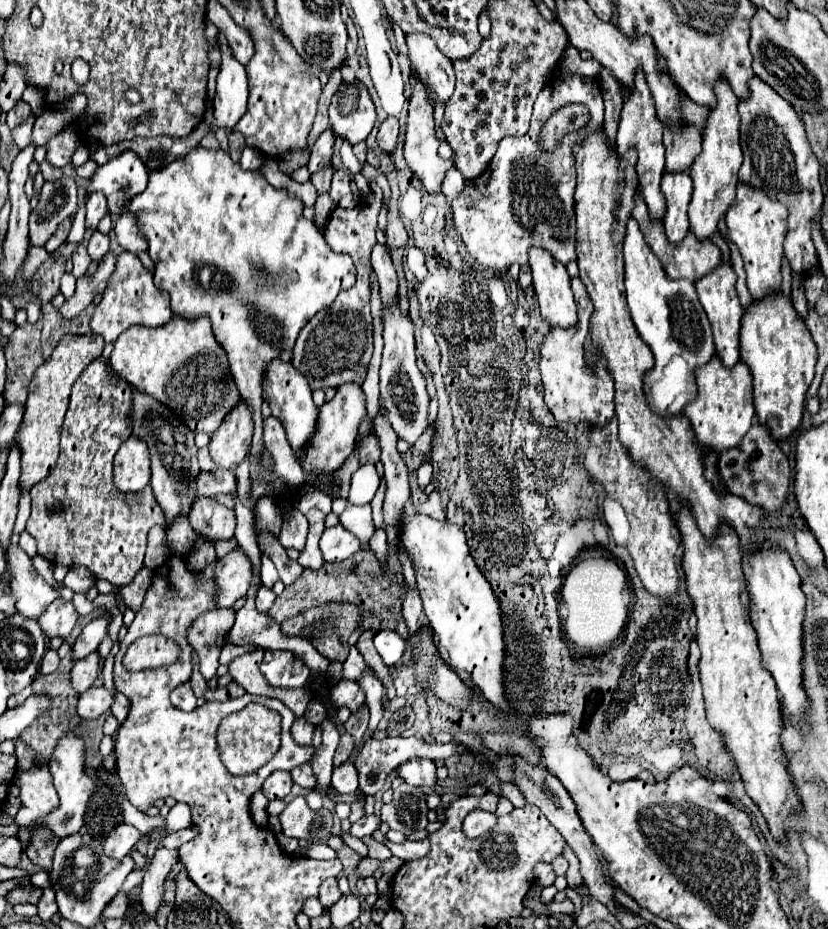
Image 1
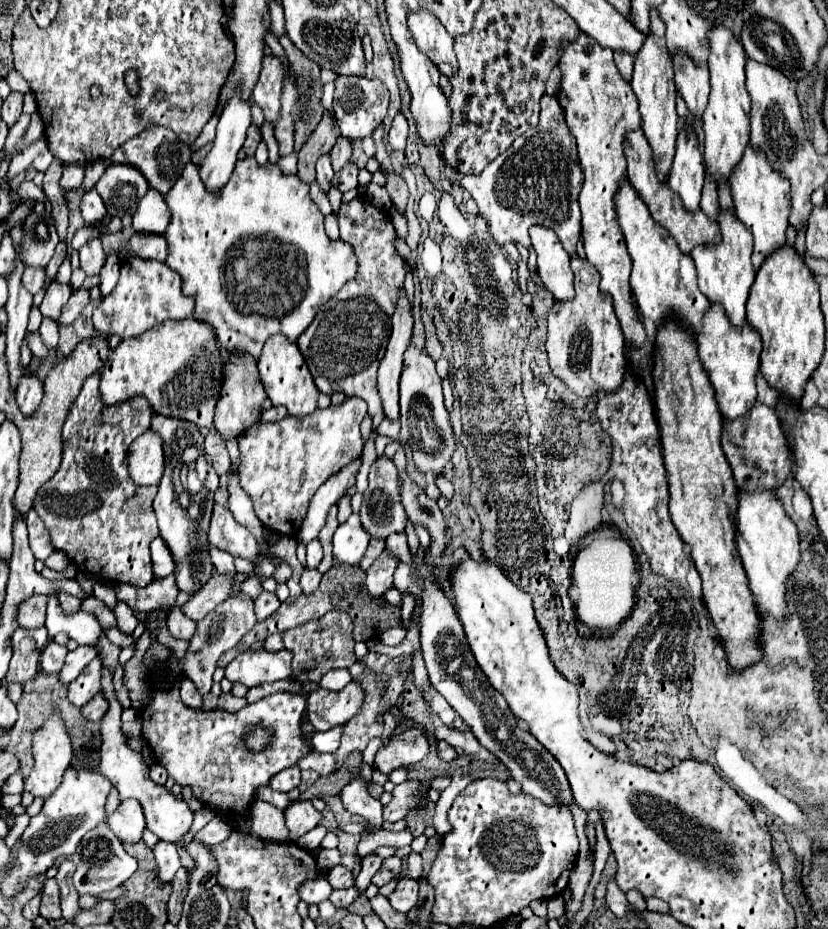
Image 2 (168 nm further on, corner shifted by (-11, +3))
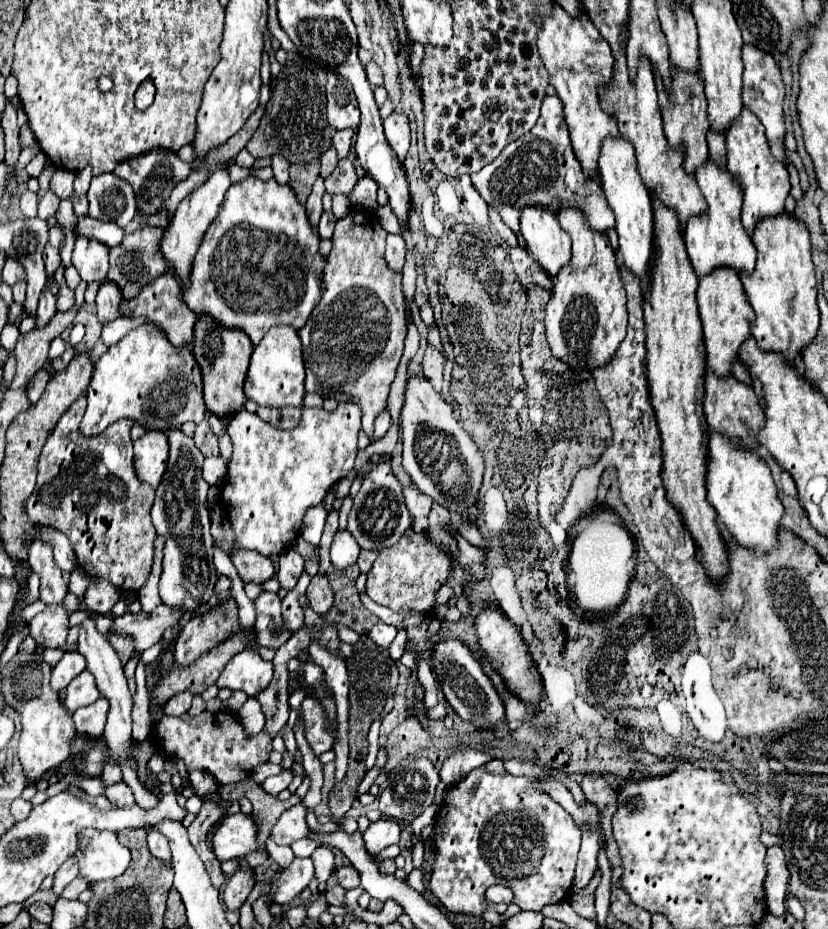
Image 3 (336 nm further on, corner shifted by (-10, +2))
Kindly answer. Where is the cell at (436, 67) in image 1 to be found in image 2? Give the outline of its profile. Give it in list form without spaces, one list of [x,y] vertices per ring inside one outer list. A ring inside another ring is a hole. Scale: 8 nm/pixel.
[[[407,10],[407,24],[419,50],[427,54],[447,78],[451,78],[457,70],[457,56],[453,52],[453,38],[443,28],[439,18],[427,10]]]

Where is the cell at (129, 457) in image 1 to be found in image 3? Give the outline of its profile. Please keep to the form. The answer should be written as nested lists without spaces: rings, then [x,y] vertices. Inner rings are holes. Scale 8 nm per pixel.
[[[146,431],[134,441],[134,469],[142,483],[158,487],[168,461],[168,439],[162,431]]]

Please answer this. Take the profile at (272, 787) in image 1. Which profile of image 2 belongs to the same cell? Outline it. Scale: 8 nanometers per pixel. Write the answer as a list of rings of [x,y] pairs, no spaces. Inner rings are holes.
[[[291,766],[291,768],[275,774],[275,776],[271,778],[271,784],[269,784],[269,786],[271,786],[273,790],[279,790],[279,792],[289,792],[289,790],[293,790],[299,782],[301,782],[301,770],[299,770],[297,766]]]

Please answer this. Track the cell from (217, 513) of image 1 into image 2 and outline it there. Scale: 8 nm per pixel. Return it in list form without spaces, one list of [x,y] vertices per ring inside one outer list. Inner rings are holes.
[[[215,504],[211,526],[209,526],[209,542],[211,546],[229,552],[235,558],[245,558],[255,562],[259,558],[259,546],[253,534],[239,526],[233,518],[233,514],[225,508]]]

